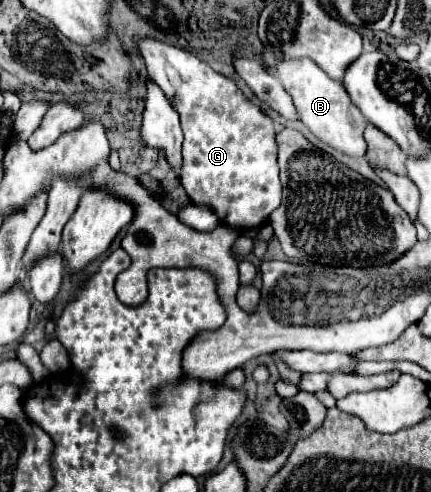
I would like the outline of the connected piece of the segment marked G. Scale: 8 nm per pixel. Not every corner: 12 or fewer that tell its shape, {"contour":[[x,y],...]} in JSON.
{"contour":[[138,47],[184,131],[182,187],[220,223],[266,225],[282,191],[272,119],[232,79]]}

